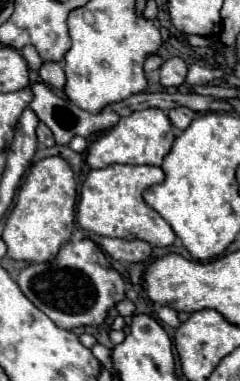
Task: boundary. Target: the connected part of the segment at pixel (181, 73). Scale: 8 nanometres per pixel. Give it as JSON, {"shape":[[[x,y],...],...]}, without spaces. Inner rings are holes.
{"shape":[[[170,58],[160,68],[160,84],[166,88],[182,86],[186,82],[186,74],[188,74],[188,66],[184,64],[184,60],[182,58]]]}

